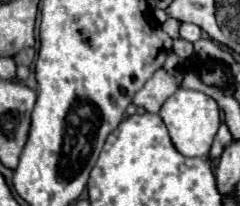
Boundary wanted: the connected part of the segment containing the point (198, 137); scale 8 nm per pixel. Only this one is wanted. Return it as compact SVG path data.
M178 88L172 98L168 98L168 102L162 106L160 116L170 132L170 138L174 142L174 146L178 148L178 152L182 152L184 156L206 156L210 152L212 140L218 132L220 126L220 108L216 104L216 100L204 92L198 90L190 90L190 88Z

